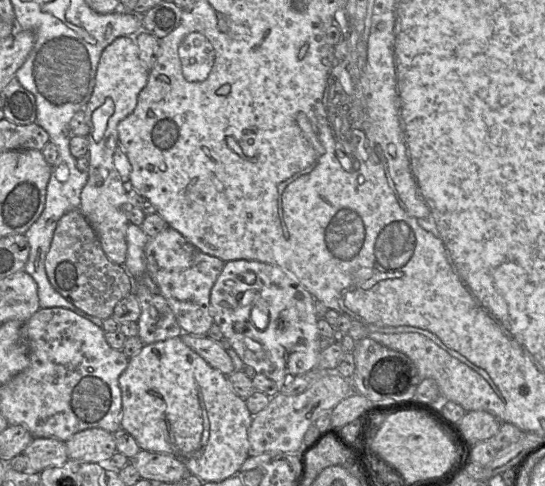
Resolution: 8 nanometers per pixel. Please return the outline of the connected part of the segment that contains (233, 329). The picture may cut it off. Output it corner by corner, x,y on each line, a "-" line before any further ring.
236,259
231,261
226,261
225,265
218,276
216,282
214,283
211,290
211,314
213,316
214,323
220,328
221,332
225,338
230,343
231,347
243,361
243,363
252,368
256,373
263,374
273,381
277,382
281,387
290,378
295,377
300,374
307,373
308,371
314,369
318,365
318,359
321,352
320,348
320,336
317,327
317,315
315,308
315,299
307,291
307,289
291,274
281,267
269,264
257,260
245,260

